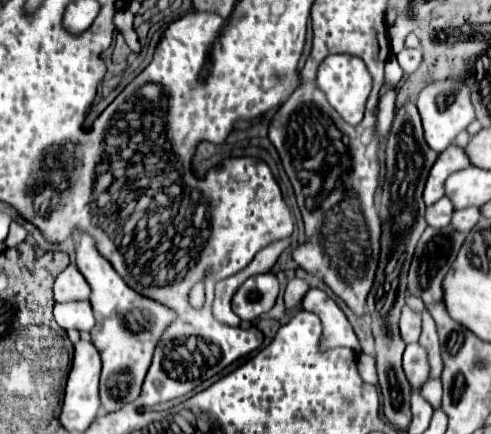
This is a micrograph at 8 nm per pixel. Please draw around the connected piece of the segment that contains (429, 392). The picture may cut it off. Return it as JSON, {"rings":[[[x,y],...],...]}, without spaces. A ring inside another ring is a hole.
{"rings":[[[430,380],[422,388],[422,396],[432,404],[432,408],[440,406],[440,396],[442,396],[442,384],[440,380]]]}

